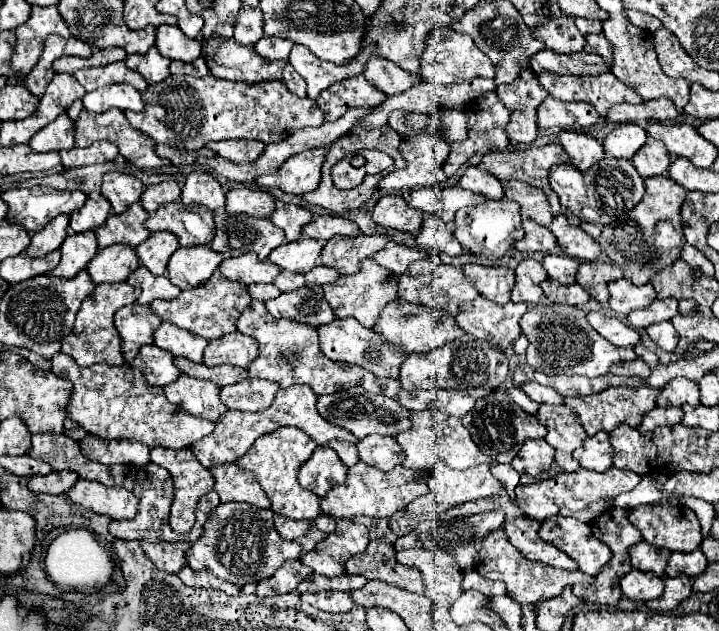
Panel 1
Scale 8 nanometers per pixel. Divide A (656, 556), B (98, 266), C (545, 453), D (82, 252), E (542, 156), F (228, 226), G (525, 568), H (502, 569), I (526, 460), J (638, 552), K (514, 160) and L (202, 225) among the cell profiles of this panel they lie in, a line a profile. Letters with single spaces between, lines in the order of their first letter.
A J
B
C I
D
E K
F
G H
L

